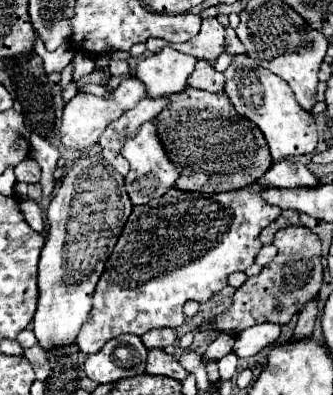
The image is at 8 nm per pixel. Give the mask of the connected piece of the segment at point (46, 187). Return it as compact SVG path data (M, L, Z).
M32 135L30 141L32 141L32 149L34 149L34 159L38 161L38 165L42 169L42 181L40 181L42 195L50 197L54 193L54 169L60 159L60 153L56 147L52 147L40 135Z

